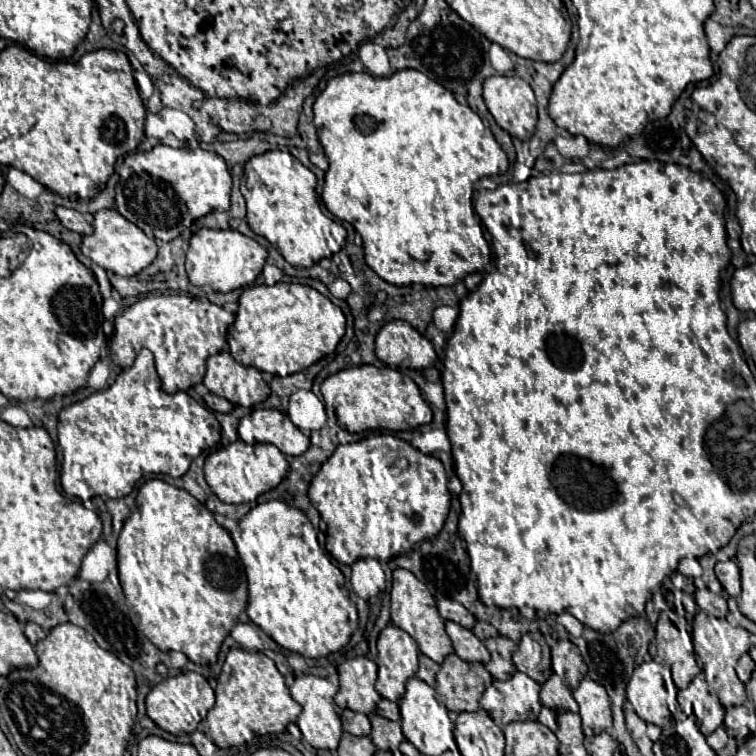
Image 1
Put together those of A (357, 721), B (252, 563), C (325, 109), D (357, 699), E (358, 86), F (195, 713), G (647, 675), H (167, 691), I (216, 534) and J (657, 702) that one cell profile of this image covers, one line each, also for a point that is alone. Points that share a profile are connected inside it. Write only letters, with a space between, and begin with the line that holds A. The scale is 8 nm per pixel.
A
B
C E
D
F H
G J
I

